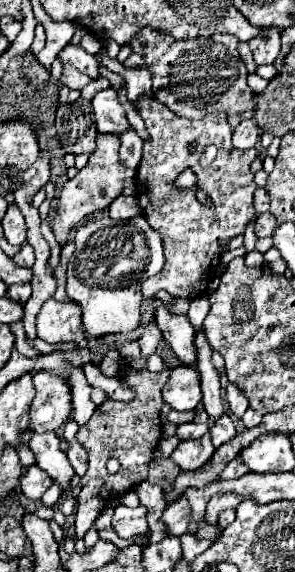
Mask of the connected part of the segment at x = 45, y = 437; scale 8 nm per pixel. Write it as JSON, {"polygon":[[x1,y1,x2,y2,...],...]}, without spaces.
{"polygon":[[55,432,33,434,29,440,29,448,35,452,37,466,43,468,61,486,61,496,63,496,71,488,75,470,69,464,67,454,59,446,59,436]]}

